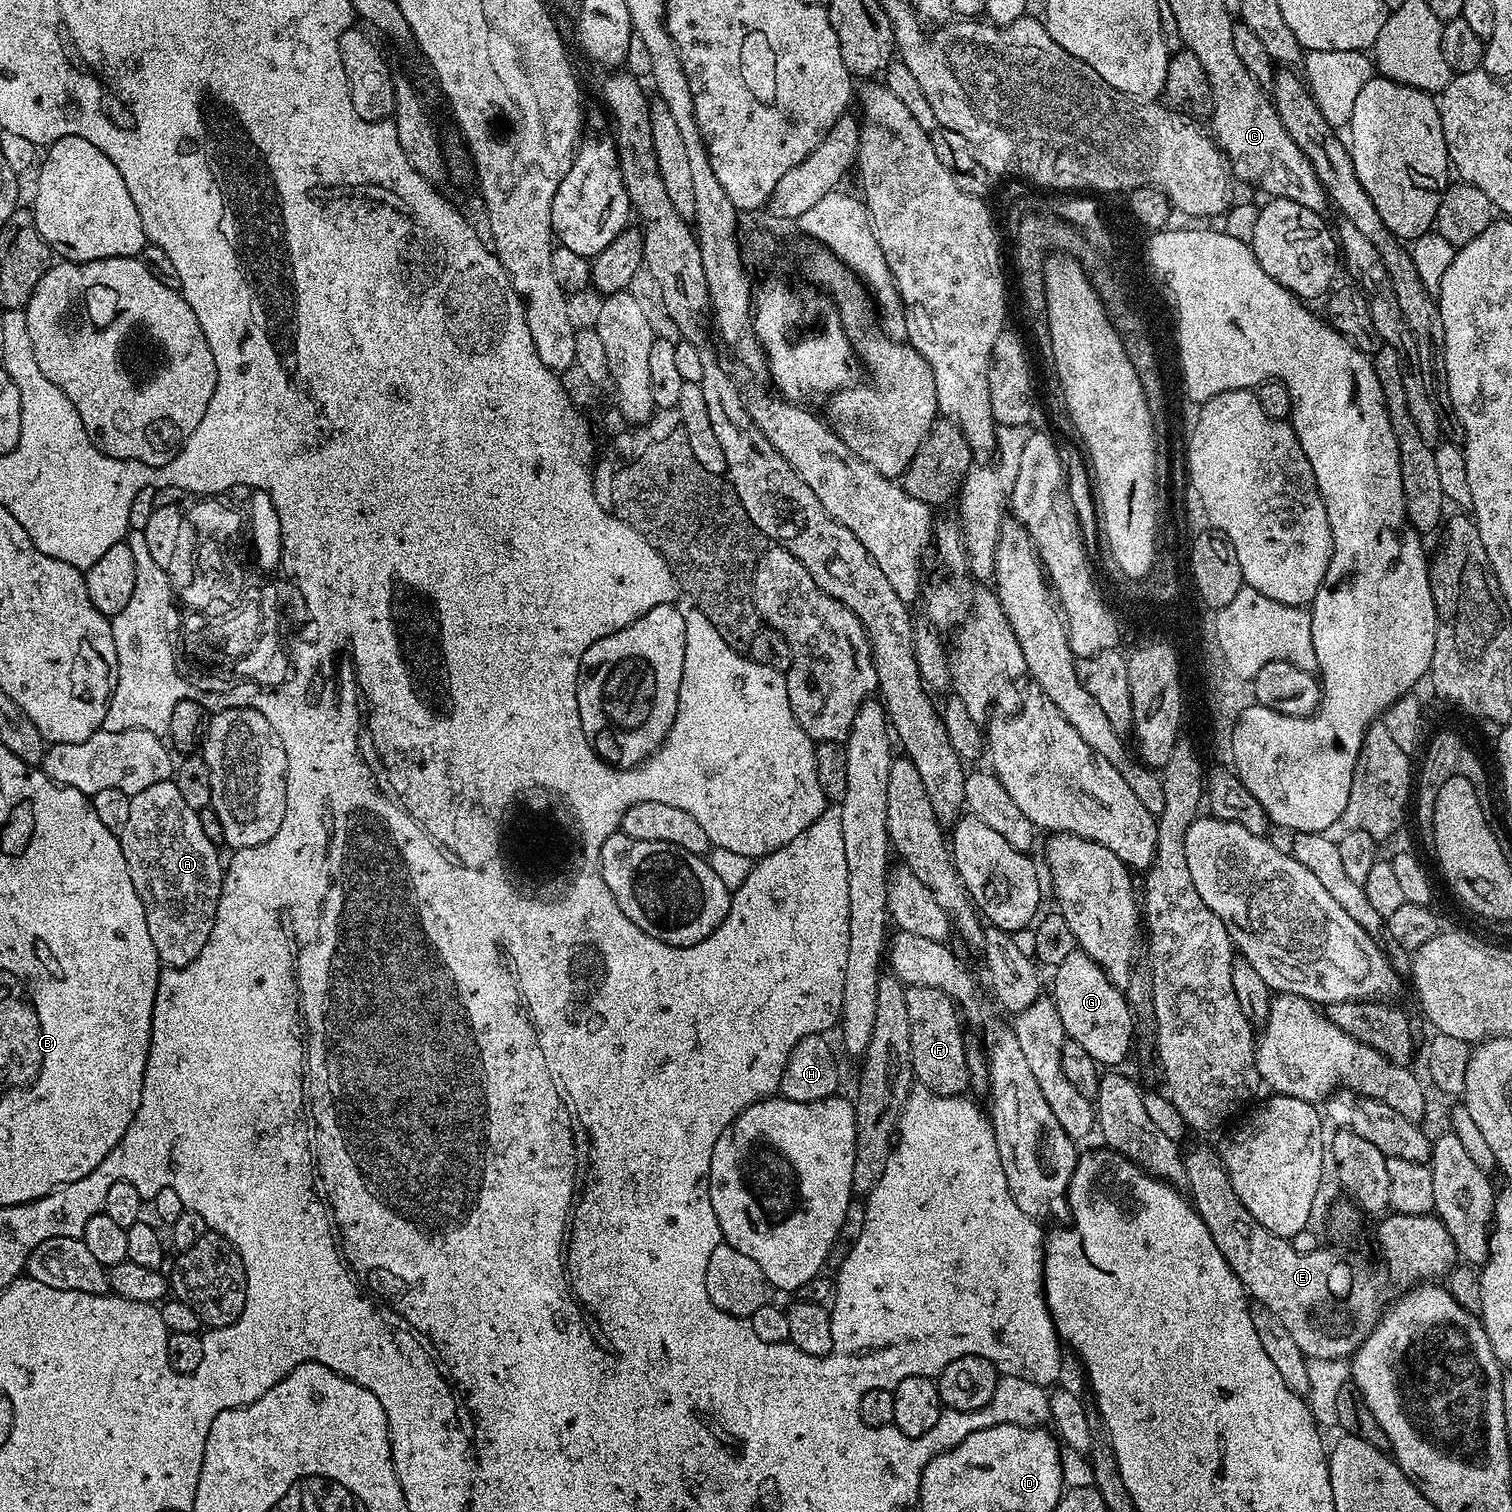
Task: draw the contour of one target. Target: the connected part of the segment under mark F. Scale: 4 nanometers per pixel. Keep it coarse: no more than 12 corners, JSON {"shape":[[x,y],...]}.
{"shape":[[905,987],[913,1077],[939,1096],[969,1091],[958,1006]]}

